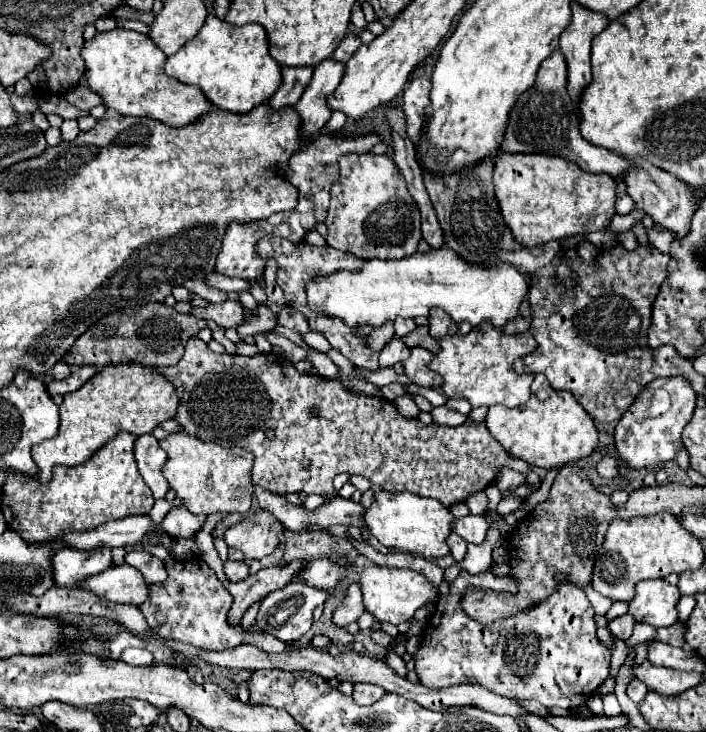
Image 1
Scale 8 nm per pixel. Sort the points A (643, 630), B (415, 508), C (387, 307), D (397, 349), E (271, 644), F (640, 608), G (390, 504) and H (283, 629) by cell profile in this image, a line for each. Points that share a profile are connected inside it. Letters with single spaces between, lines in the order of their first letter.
A
B G
C
D
E
F
H

